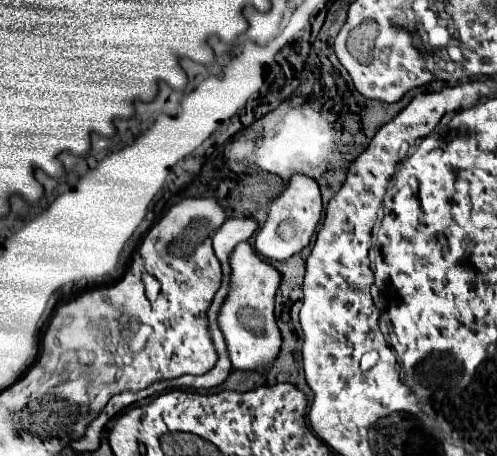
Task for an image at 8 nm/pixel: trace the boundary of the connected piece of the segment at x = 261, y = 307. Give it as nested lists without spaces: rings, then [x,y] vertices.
[[[240,242],[230,254],[230,290],[218,312],[218,326],[228,344],[228,356],[236,370],[264,372],[280,350],[280,330],[274,320],[274,296],[280,274],[264,262],[248,242]]]

